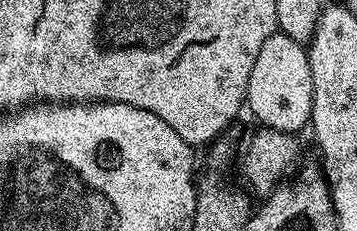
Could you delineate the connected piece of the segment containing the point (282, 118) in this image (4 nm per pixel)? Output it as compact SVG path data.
M276 33L272 37L268 37L268 41L264 41L264 46L260 49L260 54L256 56L256 65L252 65L252 77L248 77L248 89L246 90L245 106L248 111L251 111L259 120L257 121L263 127L271 127L277 131L292 131L295 133L301 132L301 127L304 128L309 124L310 114L312 113L312 97L314 96L314 86L312 85L312 69L310 68L310 57L307 48L303 44L298 43L292 37Z

